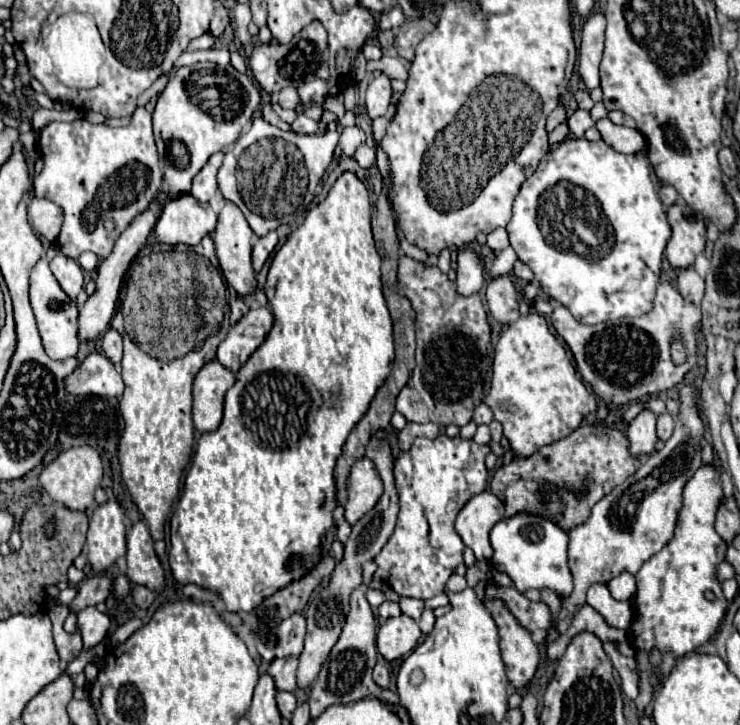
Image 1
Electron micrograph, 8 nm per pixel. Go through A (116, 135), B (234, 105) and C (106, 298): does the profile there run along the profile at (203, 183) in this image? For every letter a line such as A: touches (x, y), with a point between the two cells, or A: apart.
A: apart
B: touches (201, 169)
C: apart

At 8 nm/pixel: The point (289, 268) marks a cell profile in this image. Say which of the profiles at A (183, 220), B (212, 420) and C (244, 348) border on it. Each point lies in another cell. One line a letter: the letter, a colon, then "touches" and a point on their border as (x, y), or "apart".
A: apart
B: touches (222, 410)
C: touches (262, 342)

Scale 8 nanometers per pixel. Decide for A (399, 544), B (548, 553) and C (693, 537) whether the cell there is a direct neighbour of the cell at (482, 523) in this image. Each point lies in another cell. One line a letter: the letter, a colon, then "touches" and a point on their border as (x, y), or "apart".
A: touches (457, 515)
B: touches (490, 540)
C: apart

